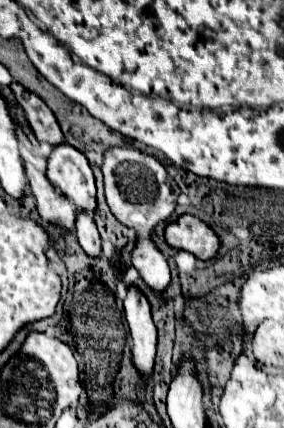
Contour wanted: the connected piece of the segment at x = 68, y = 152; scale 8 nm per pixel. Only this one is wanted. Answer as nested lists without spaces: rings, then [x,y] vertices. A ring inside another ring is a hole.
[[[70,143],[54,145],[48,157],[48,179],[66,197],[70,197],[76,207],[84,211],[96,209],[96,185],[94,173],[86,155],[78,153]]]

